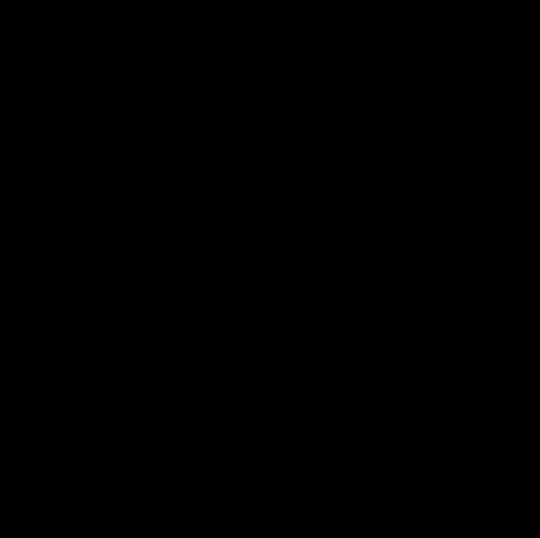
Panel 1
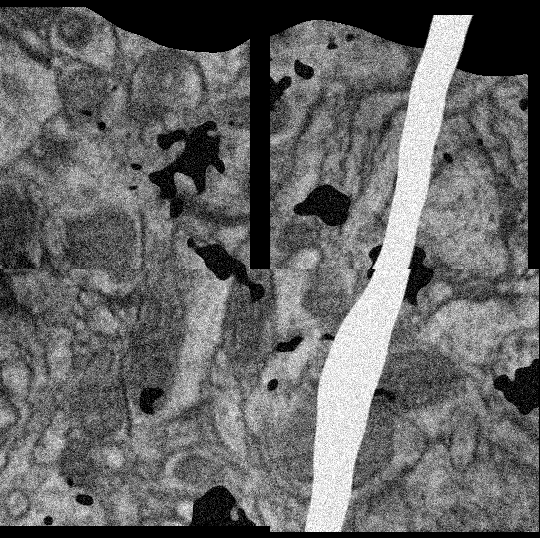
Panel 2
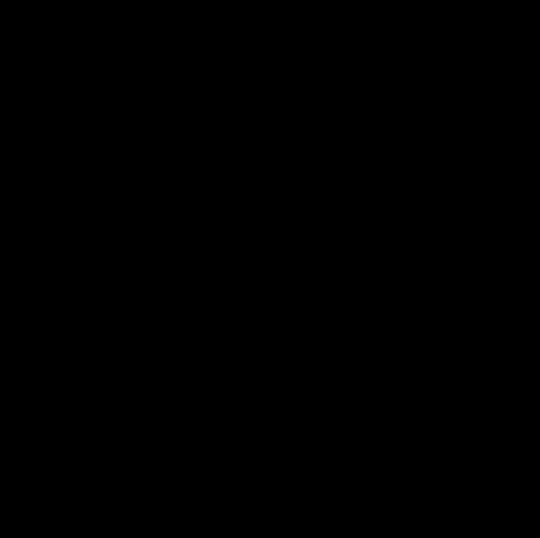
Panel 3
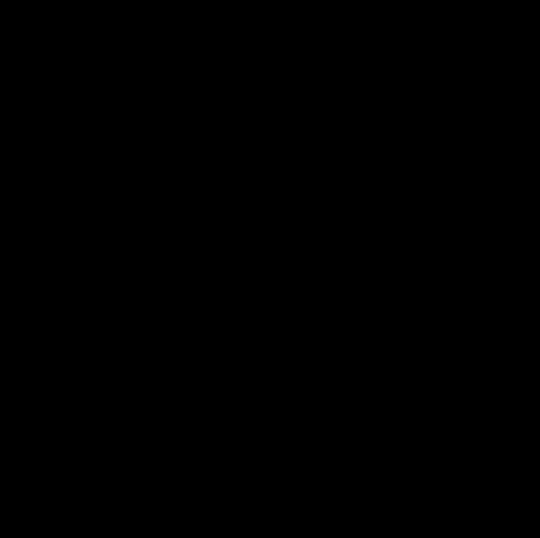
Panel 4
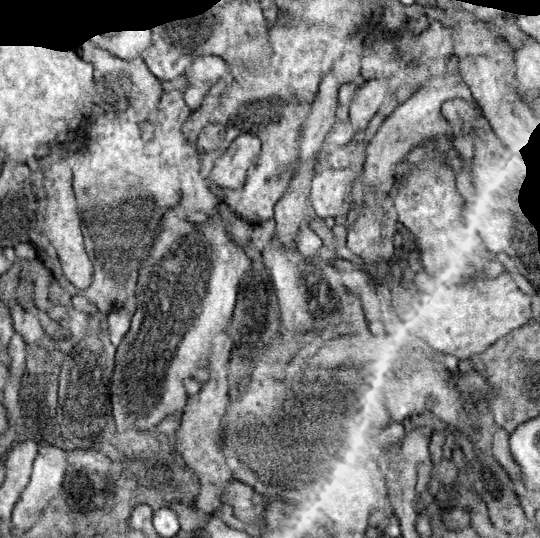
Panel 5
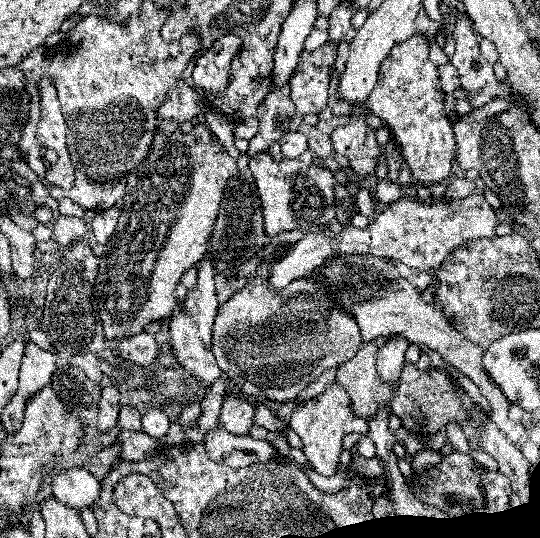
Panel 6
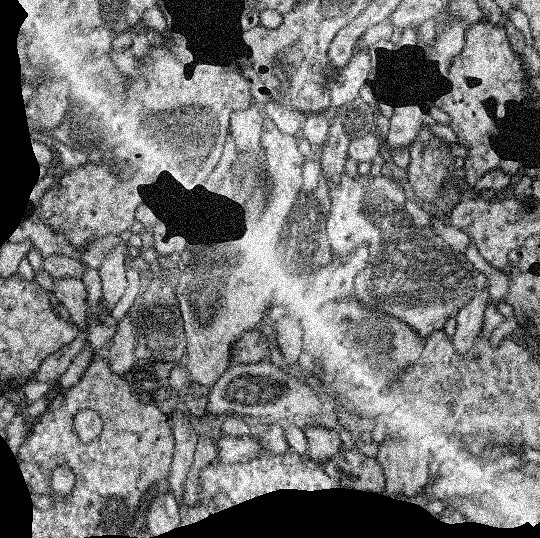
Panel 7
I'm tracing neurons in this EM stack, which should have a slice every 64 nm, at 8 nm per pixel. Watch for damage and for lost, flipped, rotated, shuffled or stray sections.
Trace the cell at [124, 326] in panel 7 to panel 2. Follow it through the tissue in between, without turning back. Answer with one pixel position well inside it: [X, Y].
[52, 444]

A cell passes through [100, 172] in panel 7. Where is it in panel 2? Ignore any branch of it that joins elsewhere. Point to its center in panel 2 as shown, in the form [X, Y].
[30, 288]

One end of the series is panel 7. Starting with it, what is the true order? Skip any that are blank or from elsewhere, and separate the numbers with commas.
7, 2, 6, 5

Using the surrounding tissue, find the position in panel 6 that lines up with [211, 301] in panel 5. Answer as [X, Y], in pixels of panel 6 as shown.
[197, 201]

